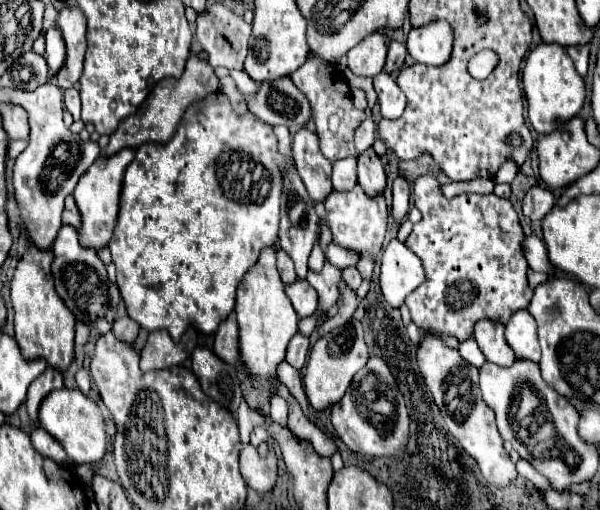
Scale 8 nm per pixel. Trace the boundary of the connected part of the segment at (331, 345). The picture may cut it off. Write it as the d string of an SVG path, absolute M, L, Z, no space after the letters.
M356 318L348 320L342 328L332 330L328 336L320 338L310 350L310 358L308 358L308 366L306 366L306 374L304 374L304 388L306 388L310 406L316 410L324 410L330 404L340 402L340 398L344 396L344 390L352 382L354 374L362 366L366 366L368 358L370 356L368 356L368 346L364 342L364 330Z

